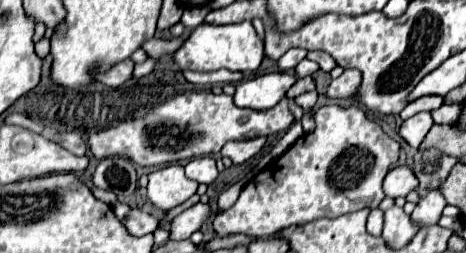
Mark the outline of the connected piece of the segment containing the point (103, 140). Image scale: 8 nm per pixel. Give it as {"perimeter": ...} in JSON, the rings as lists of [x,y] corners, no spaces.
{"perimeter":[[[184,92],[156,105],[152,112],[146,114],[146,118],[130,120],[118,124],[116,128],[92,134],[88,138],[88,146],[96,158],[128,156],[138,166],[158,166],[218,154],[228,140],[250,140],[256,136],[278,134],[288,130],[292,122],[294,116],[286,98],[270,110],[252,112],[248,108],[236,108],[232,104],[232,96],[226,94]]]}

